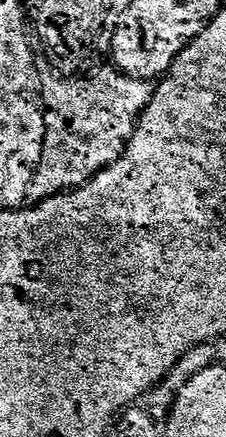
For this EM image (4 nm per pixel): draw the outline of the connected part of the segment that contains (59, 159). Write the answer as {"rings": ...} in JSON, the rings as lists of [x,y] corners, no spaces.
{"rings":[[[116,73],[109,83],[101,87],[88,87],[79,91],[64,83],[47,84],[46,133],[40,166],[32,176],[31,190],[40,195],[67,193],[83,188],[116,157],[114,145],[127,144],[138,125],[143,111],[153,97],[154,87],[149,80],[131,79]]]}

